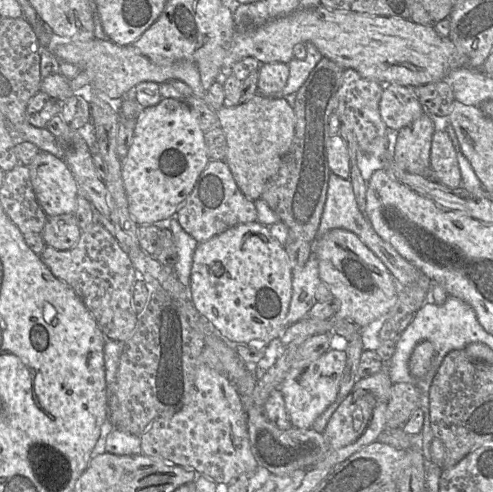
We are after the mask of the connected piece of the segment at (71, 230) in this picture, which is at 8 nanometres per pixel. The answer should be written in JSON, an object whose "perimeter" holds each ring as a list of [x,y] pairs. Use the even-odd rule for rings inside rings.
{"perimeter":[[[69,213],[47,216],[41,235],[45,245],[64,251],[76,246],[81,232],[75,214]]]}

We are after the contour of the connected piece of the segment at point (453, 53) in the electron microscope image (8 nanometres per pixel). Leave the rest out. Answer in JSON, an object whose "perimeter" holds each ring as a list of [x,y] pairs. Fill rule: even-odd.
{"perimeter":[[[319,5],[314,8],[308,8],[303,10],[295,11],[289,15],[273,19],[260,27],[256,28],[252,32],[248,33],[239,33],[236,31],[235,28],[235,34],[233,37],[232,46],[230,48],[230,51],[225,56],[223,63],[222,63],[222,71],[229,71],[232,66],[237,63],[238,61],[242,60],[245,57],[254,57],[256,58],[261,64],[264,63],[273,63],[273,62],[281,62],[288,64],[292,58],[294,58],[293,55],[293,48],[298,43],[312,43],[322,54],[323,57],[327,57],[328,59],[332,60],[342,68],[352,68],[356,70],[362,77],[373,79],[381,84],[399,84],[403,86],[420,86],[432,82],[437,82],[440,80],[443,80],[447,74],[457,68],[462,67],[469,67],[469,62],[467,57],[455,46],[455,44],[450,40],[448,37],[441,37],[437,34],[437,32],[434,29],[433,25],[421,25],[413,22],[410,19],[403,19],[403,18],[396,18],[396,17],[385,17],[385,16],[377,16],[377,15],[370,15],[370,14],[364,14],[364,13],[358,13],[358,12],[352,12],[347,10],[331,10],[328,9],[322,5]]]}

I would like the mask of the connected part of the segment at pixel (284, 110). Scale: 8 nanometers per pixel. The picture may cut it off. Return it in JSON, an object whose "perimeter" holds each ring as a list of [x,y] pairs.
{"perimeter":[[[257,93],[245,103],[222,106],[216,113],[227,140],[225,162],[241,192],[252,201],[259,199],[293,142],[294,110],[284,97],[266,97]]]}

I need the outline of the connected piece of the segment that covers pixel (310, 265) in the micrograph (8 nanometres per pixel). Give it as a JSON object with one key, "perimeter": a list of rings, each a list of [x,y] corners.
{"perimeter":[[[314,252],[301,267],[292,270],[292,296],[286,316],[286,326],[306,317],[316,303],[315,291],[321,282],[318,259]]]}

